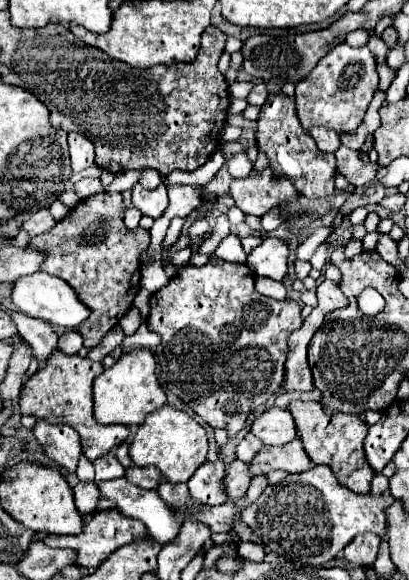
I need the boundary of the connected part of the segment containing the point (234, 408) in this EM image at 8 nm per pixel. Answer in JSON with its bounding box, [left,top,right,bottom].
[146,261,302,437]

